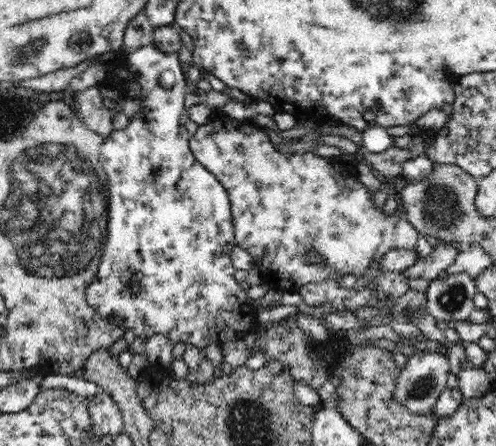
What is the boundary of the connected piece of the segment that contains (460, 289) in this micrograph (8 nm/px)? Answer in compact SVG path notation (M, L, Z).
M466 272L441 273L431 280L428 289L430 296L426 299L426 308L436 321L467 320L475 309L475 283Z

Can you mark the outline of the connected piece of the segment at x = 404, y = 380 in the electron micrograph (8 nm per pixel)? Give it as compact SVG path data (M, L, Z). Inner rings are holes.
M424 352L408 357L405 367L395 378L395 402L406 407L414 415L427 416L432 413L437 399L446 388L448 372L450 372L450 363L447 356L442 353Z

